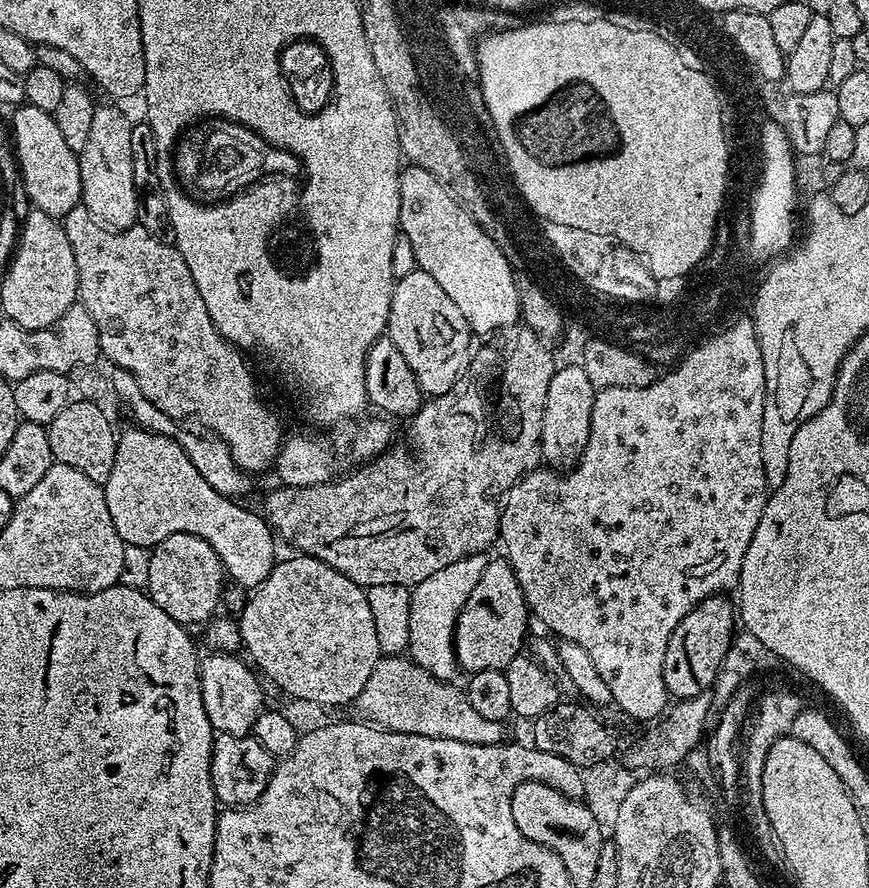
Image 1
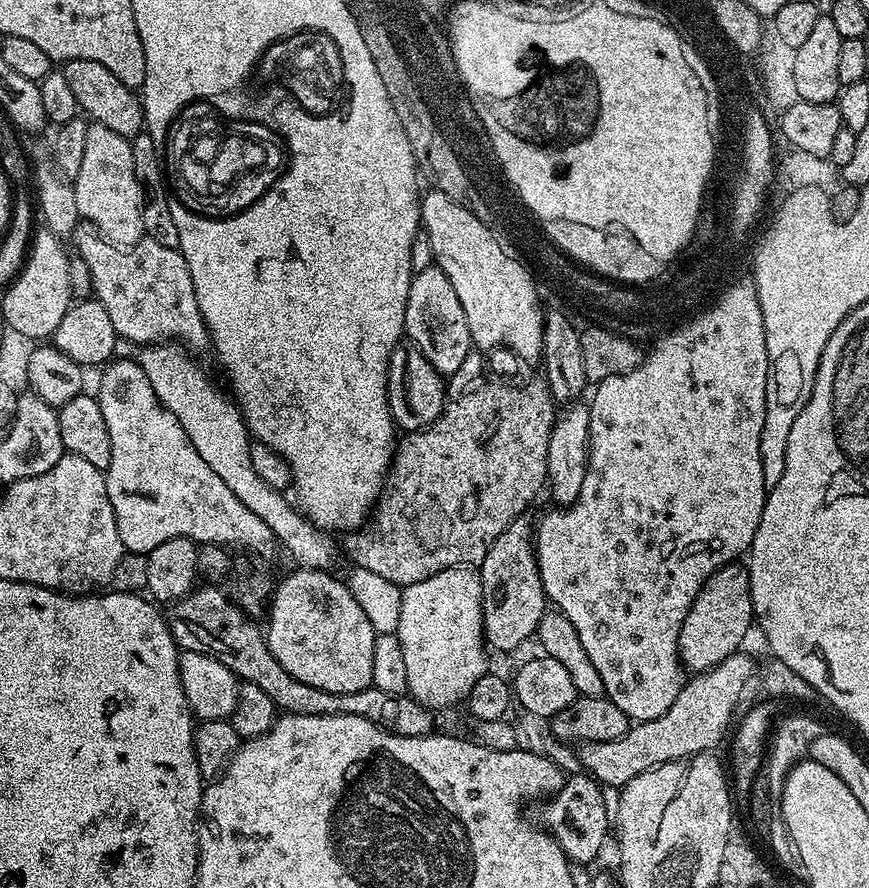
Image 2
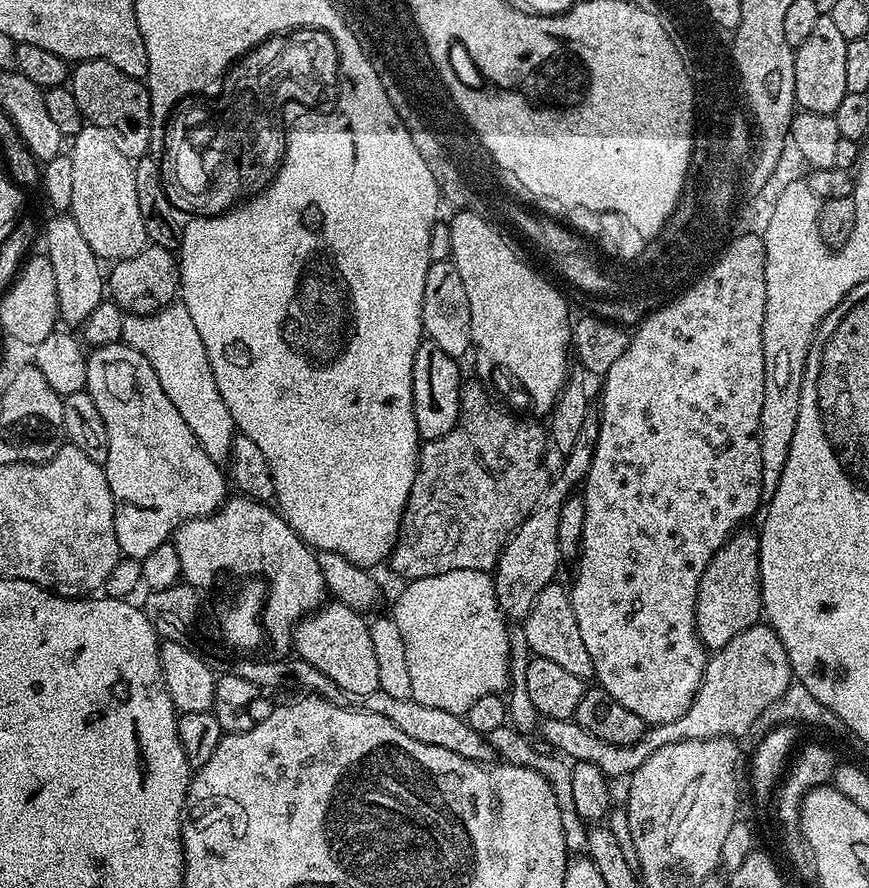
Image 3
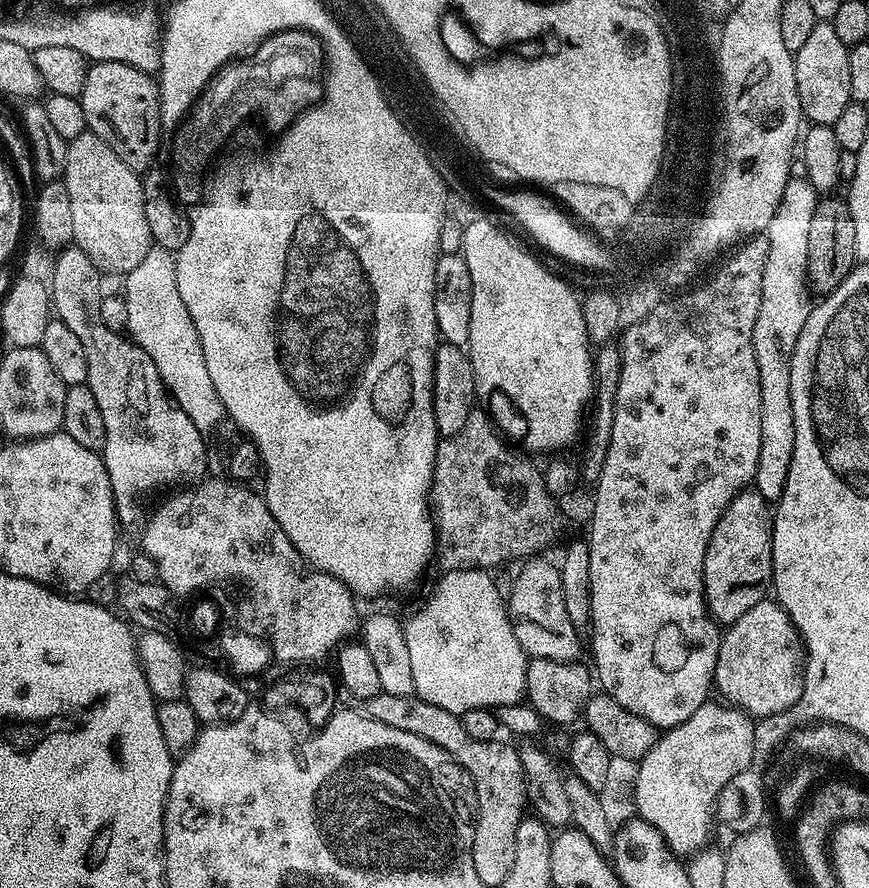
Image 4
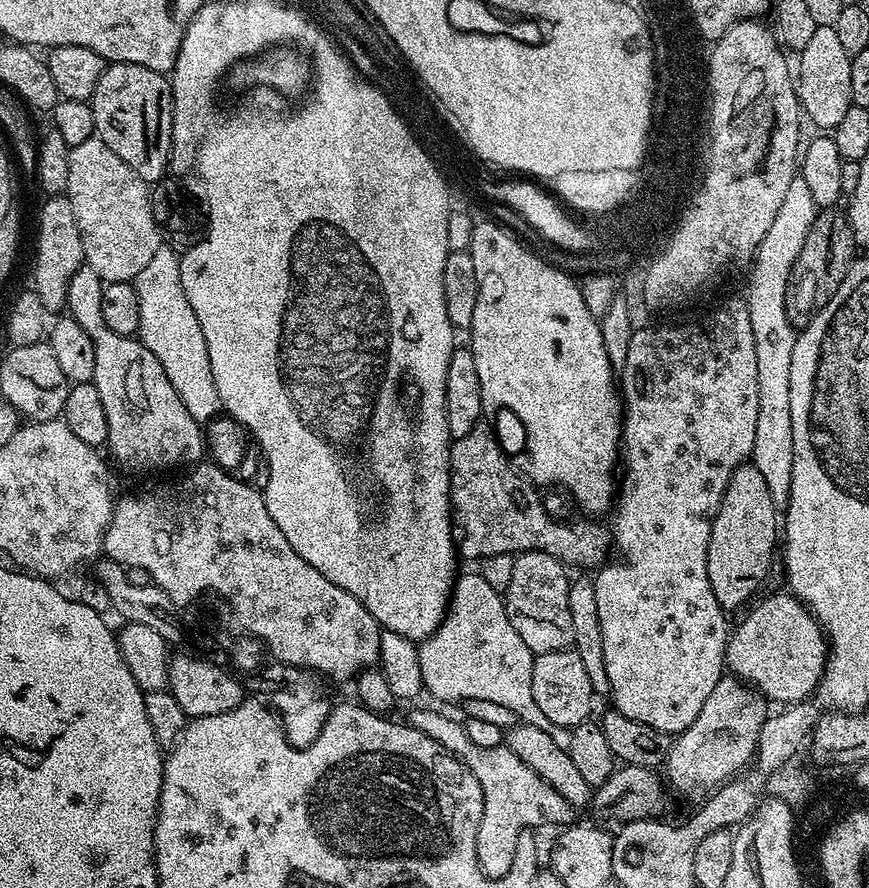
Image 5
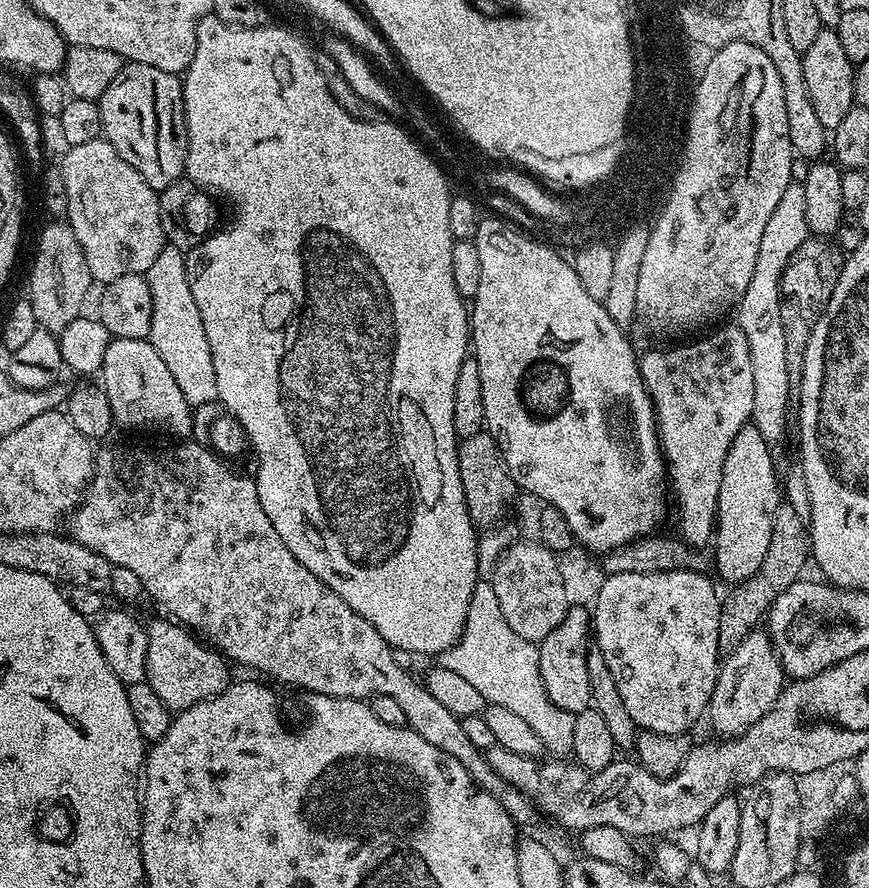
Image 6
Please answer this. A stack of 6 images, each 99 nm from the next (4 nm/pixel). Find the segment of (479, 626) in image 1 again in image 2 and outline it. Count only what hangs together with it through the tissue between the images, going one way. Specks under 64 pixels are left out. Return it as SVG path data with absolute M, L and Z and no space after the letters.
M524 518L515 520L511 528L498 534L490 550L486 550L486 558L478 565L482 582L484 643L493 653L512 652L522 647L528 639L533 639L546 611L544 583L536 561L534 532L526 521Z

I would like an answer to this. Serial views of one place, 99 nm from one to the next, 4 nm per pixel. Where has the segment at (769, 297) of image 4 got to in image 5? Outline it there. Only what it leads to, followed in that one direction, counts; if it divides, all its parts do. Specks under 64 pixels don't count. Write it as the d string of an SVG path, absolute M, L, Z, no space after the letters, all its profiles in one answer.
M799 174L790 182L786 195L782 198L782 207L766 230L760 261L756 268L756 276L747 275L746 303L750 314L750 326L754 330L754 346L758 354L758 427L754 430L754 446L750 462L762 474L766 482L766 490L770 490L770 498L777 509L783 510L788 506L790 498L790 478L794 478L794 422L790 422L790 358L796 345L797 329L788 321L786 310L786 290L792 279L792 267L802 250L802 242L806 242L808 228L817 214L816 203L810 198L810 189Z

